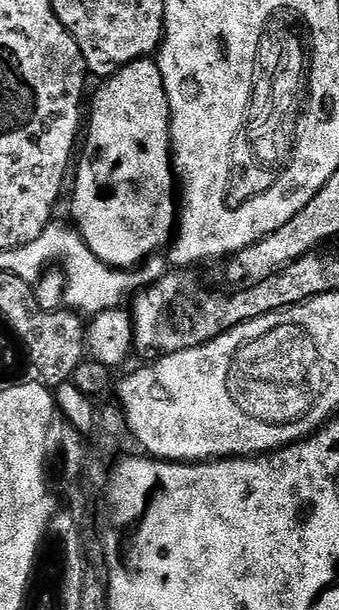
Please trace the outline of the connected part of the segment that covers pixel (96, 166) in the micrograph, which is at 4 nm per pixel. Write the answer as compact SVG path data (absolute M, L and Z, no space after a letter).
M155 58L127 63L122 70L107 76L101 83L104 84L97 89L96 96L90 99L92 112L86 115L88 144L85 147L83 144L74 171L76 188L72 191L71 218L86 245L90 245L94 257L101 259L107 267L135 269L153 255L163 252L171 244L178 226L178 180L174 170L172 114L160 64Z

